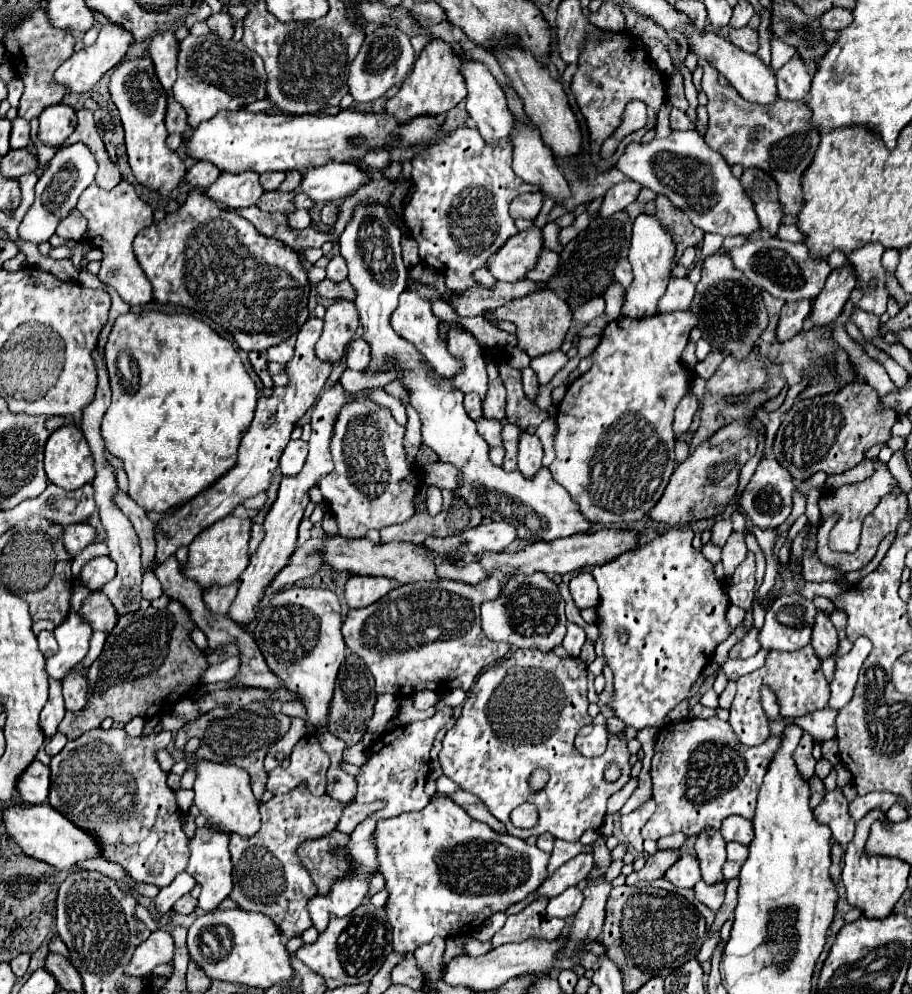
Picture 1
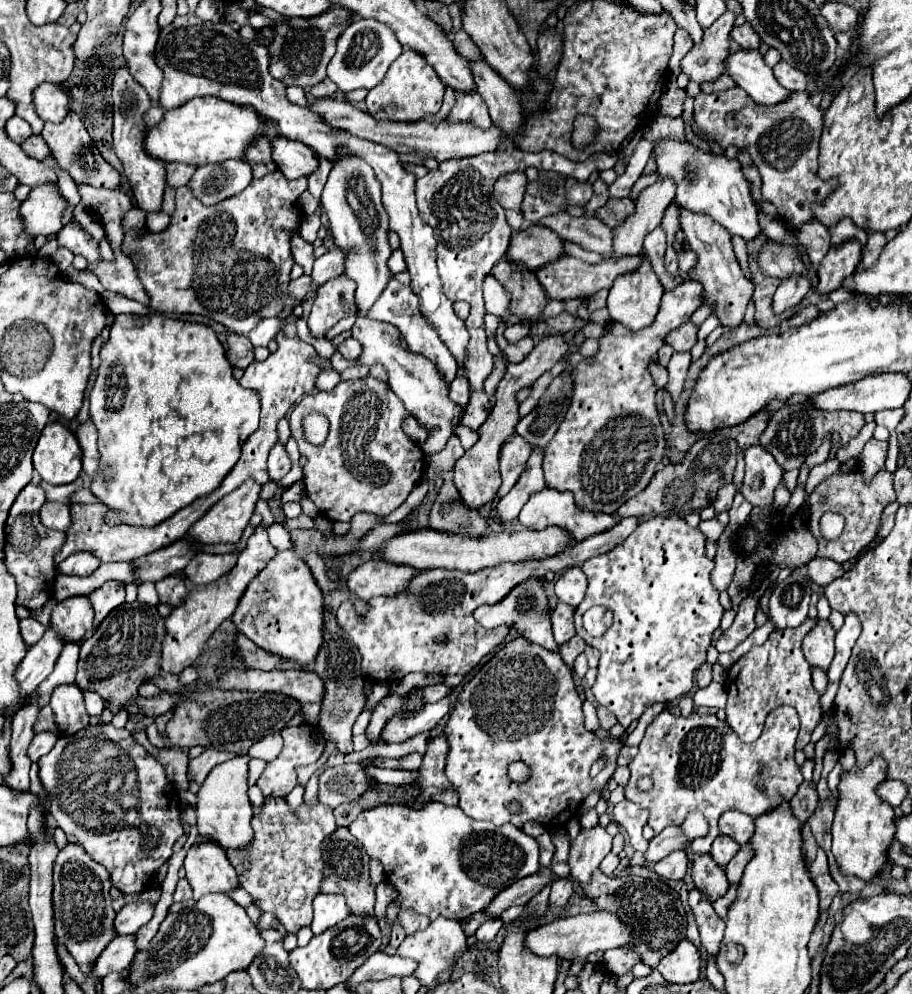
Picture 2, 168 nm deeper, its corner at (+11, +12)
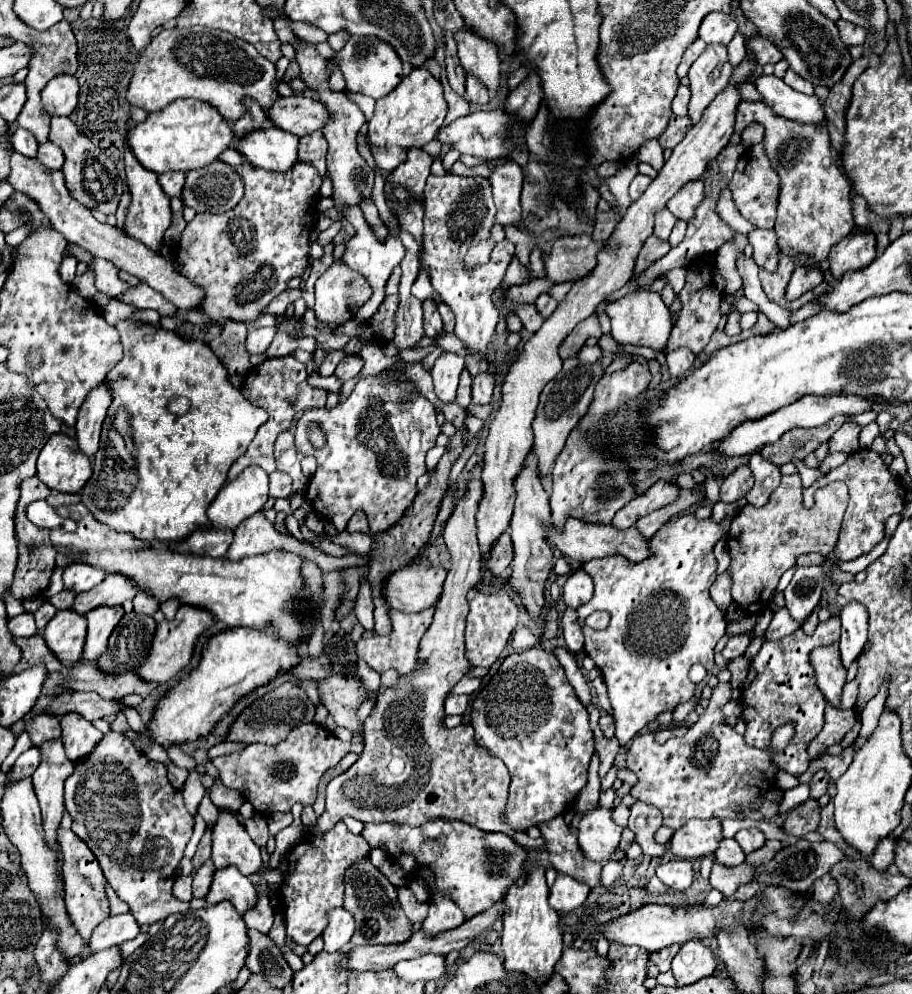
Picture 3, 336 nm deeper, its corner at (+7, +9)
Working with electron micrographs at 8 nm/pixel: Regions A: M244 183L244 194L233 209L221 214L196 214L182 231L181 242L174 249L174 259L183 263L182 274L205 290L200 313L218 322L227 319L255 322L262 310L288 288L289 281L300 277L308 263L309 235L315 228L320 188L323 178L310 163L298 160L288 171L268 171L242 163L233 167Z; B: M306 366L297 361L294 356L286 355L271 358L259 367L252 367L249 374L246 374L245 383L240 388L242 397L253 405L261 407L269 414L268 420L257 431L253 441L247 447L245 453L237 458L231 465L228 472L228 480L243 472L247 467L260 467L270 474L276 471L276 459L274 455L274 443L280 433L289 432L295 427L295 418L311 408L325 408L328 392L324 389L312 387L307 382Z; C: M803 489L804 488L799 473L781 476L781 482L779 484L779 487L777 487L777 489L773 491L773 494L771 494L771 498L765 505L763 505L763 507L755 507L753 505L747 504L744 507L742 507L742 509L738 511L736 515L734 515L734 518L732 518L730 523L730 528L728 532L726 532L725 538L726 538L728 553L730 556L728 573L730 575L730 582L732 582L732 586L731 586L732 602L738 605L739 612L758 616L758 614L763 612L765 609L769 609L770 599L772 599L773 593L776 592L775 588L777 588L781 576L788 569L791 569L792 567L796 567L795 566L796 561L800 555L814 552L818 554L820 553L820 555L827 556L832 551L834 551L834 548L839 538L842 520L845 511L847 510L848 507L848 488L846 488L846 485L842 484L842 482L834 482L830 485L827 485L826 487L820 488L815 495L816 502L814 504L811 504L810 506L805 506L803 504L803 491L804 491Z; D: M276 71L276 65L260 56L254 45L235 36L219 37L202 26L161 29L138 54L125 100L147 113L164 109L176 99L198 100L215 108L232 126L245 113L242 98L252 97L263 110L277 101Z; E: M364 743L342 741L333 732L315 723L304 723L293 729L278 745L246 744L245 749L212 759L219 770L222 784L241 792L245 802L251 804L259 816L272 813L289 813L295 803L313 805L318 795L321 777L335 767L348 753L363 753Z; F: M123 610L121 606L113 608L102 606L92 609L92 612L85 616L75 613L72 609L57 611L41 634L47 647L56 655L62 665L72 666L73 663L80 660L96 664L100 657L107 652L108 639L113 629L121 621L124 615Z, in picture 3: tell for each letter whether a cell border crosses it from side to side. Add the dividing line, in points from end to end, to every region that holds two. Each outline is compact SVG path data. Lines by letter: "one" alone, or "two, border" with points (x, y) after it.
A: one
B: one
C: one
D: one
E: one
F: two, border (84, 616), (84, 645), (81, 649), (80, 659)

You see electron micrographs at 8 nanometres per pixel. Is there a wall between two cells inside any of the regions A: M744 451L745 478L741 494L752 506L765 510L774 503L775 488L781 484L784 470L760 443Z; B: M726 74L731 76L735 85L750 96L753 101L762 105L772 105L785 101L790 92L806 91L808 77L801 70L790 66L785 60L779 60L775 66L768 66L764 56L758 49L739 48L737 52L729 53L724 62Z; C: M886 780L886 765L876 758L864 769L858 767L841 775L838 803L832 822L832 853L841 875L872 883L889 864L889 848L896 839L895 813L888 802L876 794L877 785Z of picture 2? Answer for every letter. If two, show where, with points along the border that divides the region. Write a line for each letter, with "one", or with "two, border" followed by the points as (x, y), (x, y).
A: one
B: two, border (772, 67), (773, 76), (790, 91)
C: one

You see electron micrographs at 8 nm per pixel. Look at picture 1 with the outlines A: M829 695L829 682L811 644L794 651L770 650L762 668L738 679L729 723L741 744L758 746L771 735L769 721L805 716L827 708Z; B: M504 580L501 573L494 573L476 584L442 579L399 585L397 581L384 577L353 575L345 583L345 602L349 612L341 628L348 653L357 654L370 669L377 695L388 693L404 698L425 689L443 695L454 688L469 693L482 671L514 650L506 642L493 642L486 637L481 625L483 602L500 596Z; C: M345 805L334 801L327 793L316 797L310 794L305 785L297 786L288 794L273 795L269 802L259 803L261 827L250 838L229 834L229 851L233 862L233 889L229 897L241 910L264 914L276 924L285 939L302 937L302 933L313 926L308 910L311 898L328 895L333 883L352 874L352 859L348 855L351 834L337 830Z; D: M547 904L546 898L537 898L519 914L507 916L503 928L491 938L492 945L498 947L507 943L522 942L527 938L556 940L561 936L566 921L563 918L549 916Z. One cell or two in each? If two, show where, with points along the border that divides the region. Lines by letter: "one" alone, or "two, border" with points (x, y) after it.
A: two, border (782, 717), (779, 714), (775, 696), (765, 686), (760, 691), (760, 705), (769, 720)
B: two, border (399, 585), (369, 605), (349, 609)
C: two, border (336, 830), (324, 837), (304, 841), (296, 851), (301, 864), (307, 870), (319, 894)
D: one

